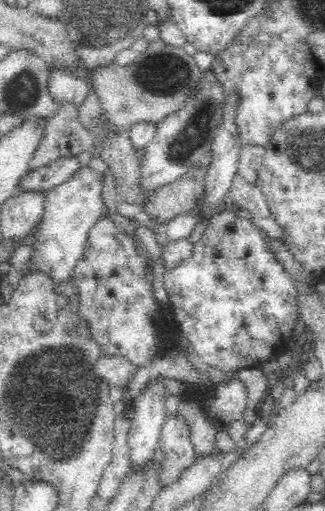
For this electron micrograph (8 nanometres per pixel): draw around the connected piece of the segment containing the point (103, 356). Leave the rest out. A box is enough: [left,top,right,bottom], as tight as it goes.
[92,352,134,387]

